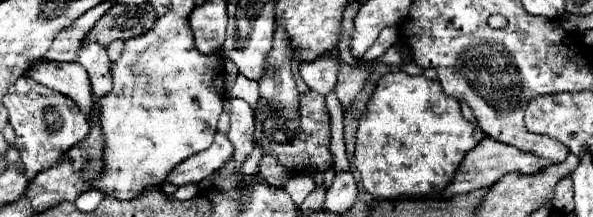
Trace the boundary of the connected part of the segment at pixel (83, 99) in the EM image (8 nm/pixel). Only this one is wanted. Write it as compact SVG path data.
M76 61L72 63L34 63L32 69L28 71L32 79L38 83L60 91L62 95L70 97L80 111L86 115L86 121L90 121L90 111L94 107L92 91L90 91L90 81L88 73L84 73L84 67L78 65Z

